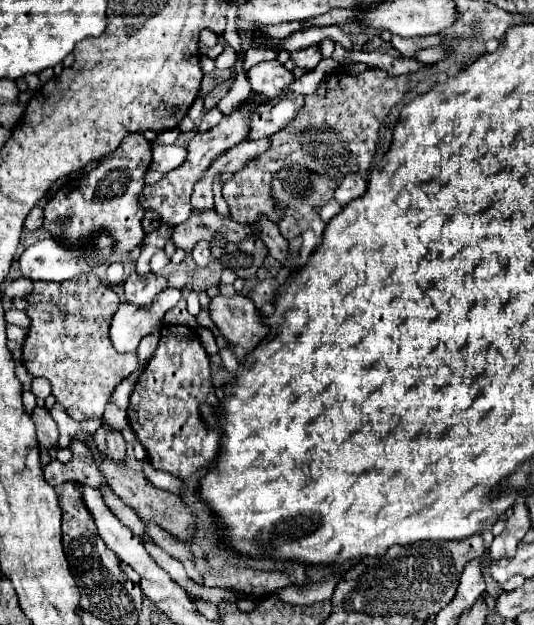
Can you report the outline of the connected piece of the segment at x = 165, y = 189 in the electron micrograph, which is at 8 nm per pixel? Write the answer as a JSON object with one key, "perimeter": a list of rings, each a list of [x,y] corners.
{"perimeter":[[[249,103],[249,105],[241,107],[239,111],[235,111],[235,113],[227,115],[227,117],[223,117],[221,123],[219,123],[217,127],[209,129],[207,133],[193,135],[193,137],[189,139],[189,145],[187,145],[187,159],[185,159],[185,163],[179,165],[177,169],[165,173],[157,183],[143,187],[143,191],[141,191],[141,195],[139,195],[141,207],[143,207],[143,209],[153,209],[153,211],[159,215],[161,223],[165,223],[165,225],[179,225],[179,223],[187,221],[187,219],[189,219],[189,211],[191,211],[191,209],[189,209],[189,199],[191,199],[191,193],[193,193],[195,183],[203,179],[203,175],[207,173],[207,169],[211,167],[211,163],[213,163],[221,153],[225,153],[227,149],[231,149],[231,147],[235,147],[237,143],[243,141],[245,133],[249,131],[249,109],[251,109],[251,107],[253,107],[253,105]]]}

